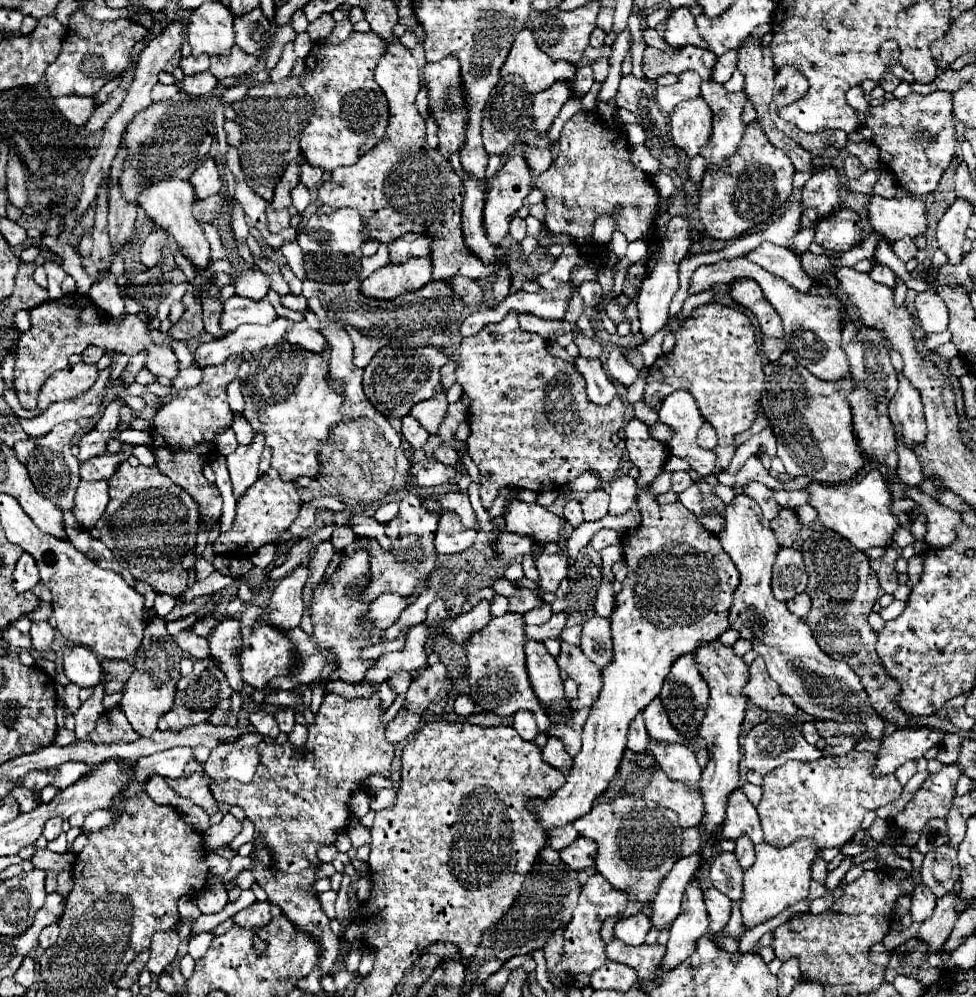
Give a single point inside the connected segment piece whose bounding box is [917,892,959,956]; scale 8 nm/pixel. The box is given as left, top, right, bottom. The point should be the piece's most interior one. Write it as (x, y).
(934, 931)

